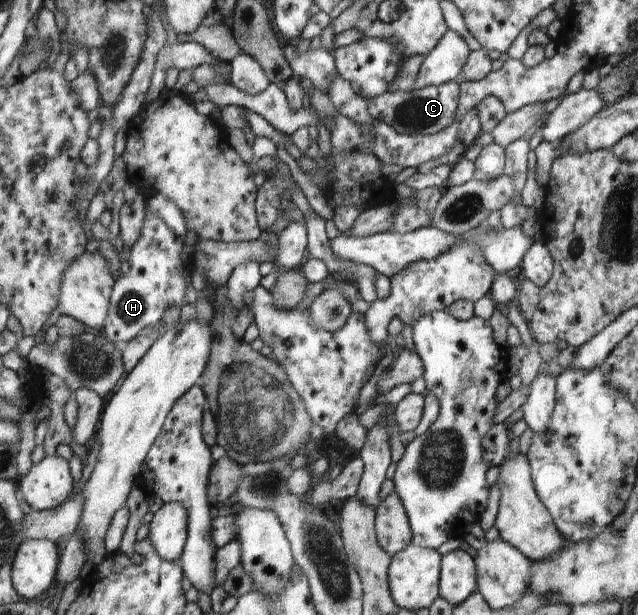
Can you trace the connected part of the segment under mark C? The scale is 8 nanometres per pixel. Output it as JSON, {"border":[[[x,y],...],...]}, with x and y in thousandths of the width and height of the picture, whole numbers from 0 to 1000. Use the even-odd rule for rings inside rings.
{"border":[[[719,133],[674,140],[646,148],[616,148],[578,163],[575,182],[588,195],[610,202],[625,218],[677,220],[710,202],[719,166]]]}

